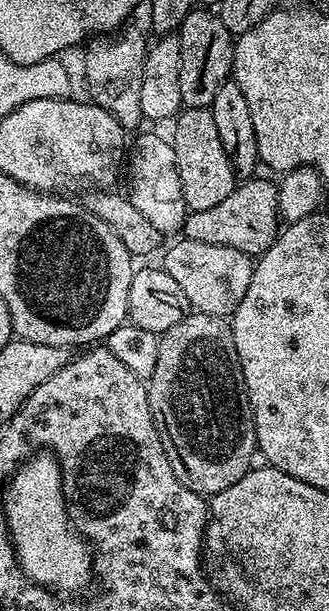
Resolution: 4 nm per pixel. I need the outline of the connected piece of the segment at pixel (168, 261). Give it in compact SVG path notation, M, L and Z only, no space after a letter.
M179 240L168 250L163 250L162 268L170 275L170 279L178 282L178 287L182 287L189 306L195 312L231 318L238 303L242 303L242 295L246 295L246 287L250 287L253 258L242 251L234 251L234 247L218 247L218 243Z

